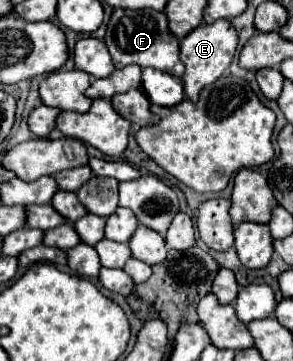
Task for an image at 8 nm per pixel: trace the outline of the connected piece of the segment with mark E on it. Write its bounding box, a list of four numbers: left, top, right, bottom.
[180,20,238,102]

